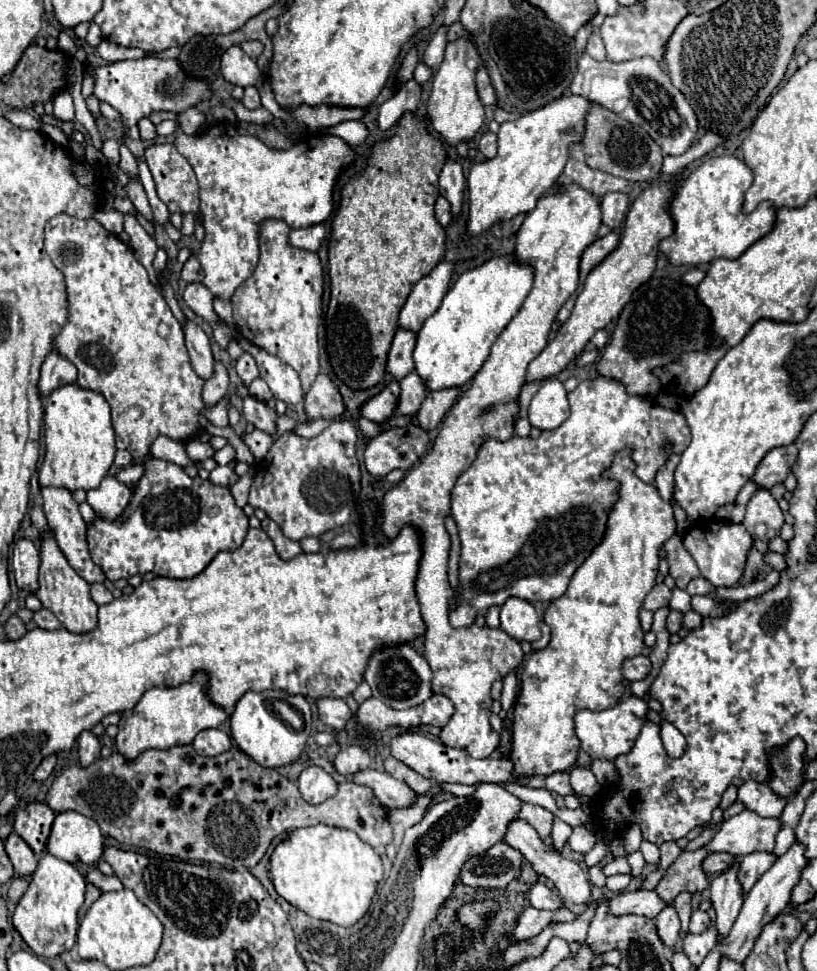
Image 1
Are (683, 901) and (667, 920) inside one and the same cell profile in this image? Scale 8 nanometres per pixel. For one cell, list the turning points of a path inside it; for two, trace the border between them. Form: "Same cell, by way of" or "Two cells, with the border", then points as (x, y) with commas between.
Two cells, with the border (673, 903), (673, 906), (677, 909), (677, 914), (680, 918), (681, 936)

